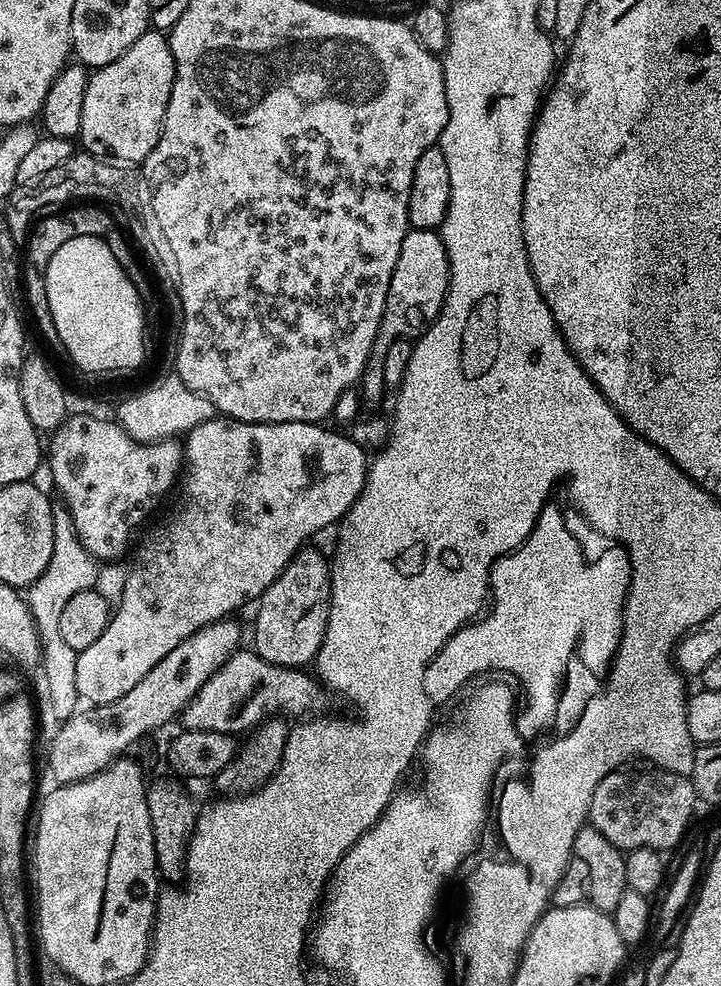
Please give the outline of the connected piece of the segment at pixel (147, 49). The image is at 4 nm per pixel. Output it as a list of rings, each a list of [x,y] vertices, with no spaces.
[[[149,30],[122,54],[122,58],[114,58],[105,68],[95,69],[88,77],[86,86],[86,102],[82,102],[82,126],[78,137],[83,151],[96,157],[108,157],[116,162],[143,162],[154,150],[160,137],[160,127],[166,114],[166,106],[170,102],[170,94],[176,77],[174,54],[168,45],[168,37],[163,31]]]

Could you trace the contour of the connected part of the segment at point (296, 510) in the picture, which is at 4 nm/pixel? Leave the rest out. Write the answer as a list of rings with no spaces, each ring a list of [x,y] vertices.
[[[213,418],[202,422],[197,428],[193,428],[187,433],[183,441],[182,451],[184,454],[184,463],[182,465],[182,475],[178,481],[178,487],[175,489],[174,497],[176,501],[172,504],[172,509],[164,516],[161,524],[156,524],[138,543],[131,549],[132,565],[128,568],[128,573],[124,576],[124,589],[120,592],[120,605],[115,605],[112,618],[109,620],[106,630],[102,630],[102,638],[97,638],[92,645],[86,646],[86,650],[79,652],[76,658],[76,669],[74,670],[74,682],[76,683],[76,694],[81,701],[89,700],[89,705],[109,704],[122,694],[130,694],[134,686],[174,646],[178,646],[186,638],[190,638],[200,628],[212,624],[215,620],[222,620],[231,617],[232,612],[236,612],[243,606],[247,600],[255,601],[263,594],[270,582],[282,574],[282,570],[292,560],[292,557],[309,543],[308,540],[315,532],[320,532],[323,528],[328,528],[332,523],[343,521],[348,515],[350,506],[360,497],[360,491],[364,489],[364,480],[368,476],[370,467],[369,453],[358,442],[354,442],[351,435],[340,432],[331,432],[319,423],[307,424],[306,422],[282,422],[281,424],[242,424],[233,422],[227,418]]]

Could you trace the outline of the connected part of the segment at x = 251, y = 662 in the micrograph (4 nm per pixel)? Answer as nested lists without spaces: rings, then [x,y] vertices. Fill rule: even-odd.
[[[237,650],[230,659],[222,662],[222,666],[200,687],[198,694],[194,694],[182,713],[185,729],[241,734],[265,720],[279,716],[300,718],[308,713],[319,713],[323,709],[320,707],[324,704],[326,689],[311,671],[277,668],[256,655],[255,651],[244,651]]]

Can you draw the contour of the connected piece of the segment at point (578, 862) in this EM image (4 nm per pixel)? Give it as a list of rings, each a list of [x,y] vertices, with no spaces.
[[[585,826],[578,830],[574,838],[574,846],[570,854],[570,862],[566,866],[560,885],[552,892],[551,903],[557,908],[585,904],[599,912],[612,913],[618,906],[618,898],[628,888],[626,882],[625,853],[615,848],[598,830]]]

